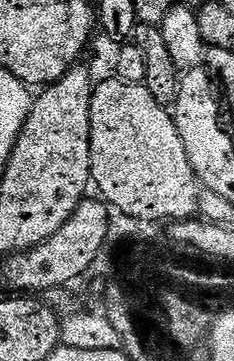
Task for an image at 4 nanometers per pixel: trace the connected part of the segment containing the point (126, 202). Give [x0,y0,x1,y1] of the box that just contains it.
[90,80,198,223]

